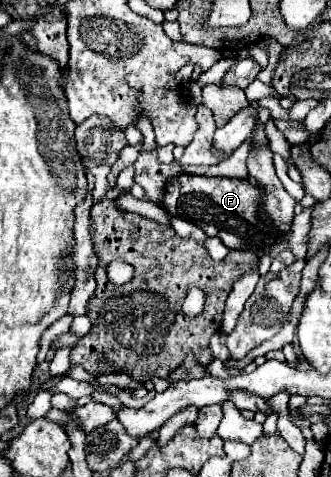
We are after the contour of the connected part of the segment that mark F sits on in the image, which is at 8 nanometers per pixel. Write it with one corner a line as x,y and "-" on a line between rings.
182,175
174,177
166,185
166,197
160,205
172,215
198,225
206,235
216,235
230,249
258,251
262,247
272,247
278,243
278,233
272,225
258,219
258,207
262,201
262,189
248,179
228,179
228,177
202,177
202,175

